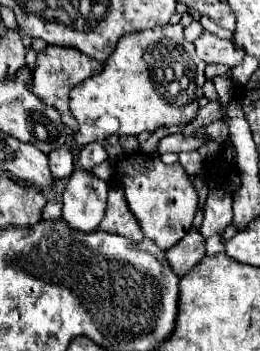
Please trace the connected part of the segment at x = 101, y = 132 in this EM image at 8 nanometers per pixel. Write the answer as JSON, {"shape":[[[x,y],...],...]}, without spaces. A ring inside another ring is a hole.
{"shape":[[[167,24],[167,26],[157,26],[151,30],[139,30],[131,32],[123,38],[119,38],[111,58],[107,58],[101,74],[95,74],[87,80],[83,80],[79,86],[71,90],[69,106],[73,116],[77,118],[79,130],[73,134],[75,142],[79,146],[85,146],[89,142],[99,142],[105,146],[107,136],[111,134],[131,134],[137,136],[145,130],[155,132],[165,126],[181,124],[181,122],[191,122],[197,116],[197,102],[203,96],[201,86],[205,82],[205,64],[199,62],[195,48],[191,42],[183,40],[183,28],[181,24]]]}

